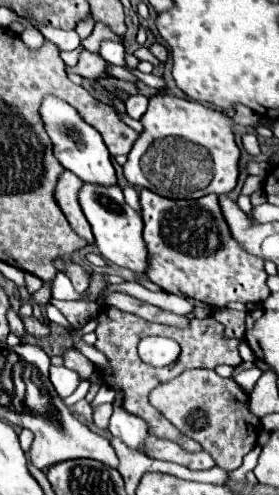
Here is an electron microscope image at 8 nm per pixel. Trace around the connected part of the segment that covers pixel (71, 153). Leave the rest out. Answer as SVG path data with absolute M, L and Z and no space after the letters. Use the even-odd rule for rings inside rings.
M46 96L40 106L40 116L44 120L44 128L52 140L52 150L56 160L70 172L74 172L80 180L92 182L92 184L116 184L116 172L110 162L110 152L96 128L92 128L68 102Z

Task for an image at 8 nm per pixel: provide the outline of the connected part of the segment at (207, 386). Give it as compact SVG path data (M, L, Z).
M186 370L178 378L158 384L148 400L182 434L198 440L204 452L214 458L216 466L224 470L240 468L242 458L256 444L260 420L248 410L246 392L232 378L220 378L214 370Z

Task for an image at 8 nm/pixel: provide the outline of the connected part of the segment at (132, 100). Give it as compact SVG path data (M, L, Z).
M130 96L126 100L126 114L134 120L140 120L142 114L146 112L146 106L148 106L148 98L146 96Z

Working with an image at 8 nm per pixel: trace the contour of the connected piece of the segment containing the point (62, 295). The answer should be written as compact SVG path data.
M58 272L52 280L52 296L58 300L84 300L83 293L74 290L69 278L64 272Z

